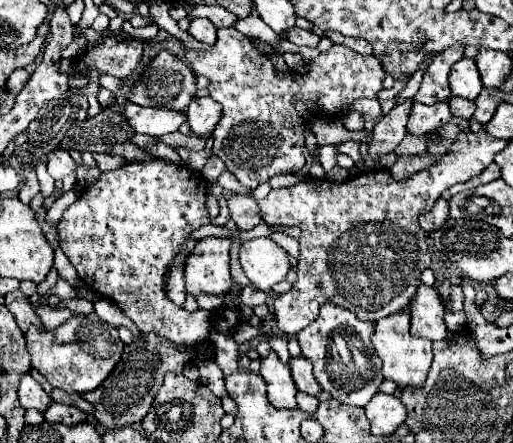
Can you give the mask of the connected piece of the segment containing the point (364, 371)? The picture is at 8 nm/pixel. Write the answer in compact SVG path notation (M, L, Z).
M324 302L320 306L318 318L298 332L302 354L314 364L316 382L324 392L328 392L342 404L366 406L384 382L382 370L378 372L378 356L374 354L370 342L372 332L374 324L358 320L354 312L332 302Z

